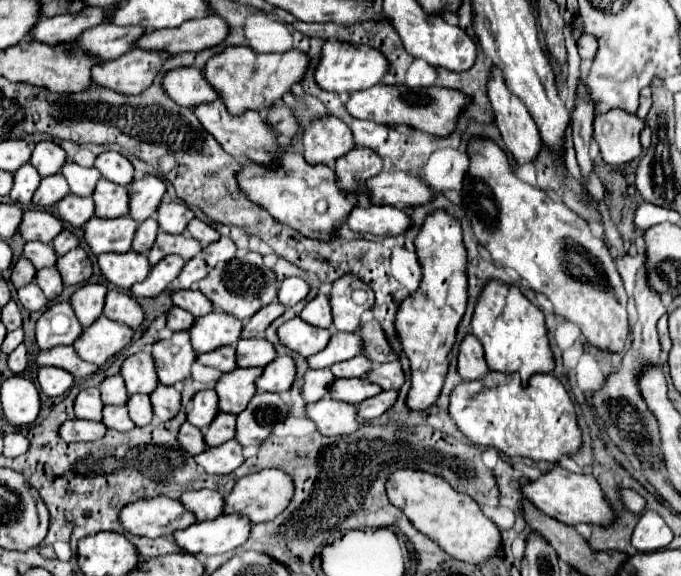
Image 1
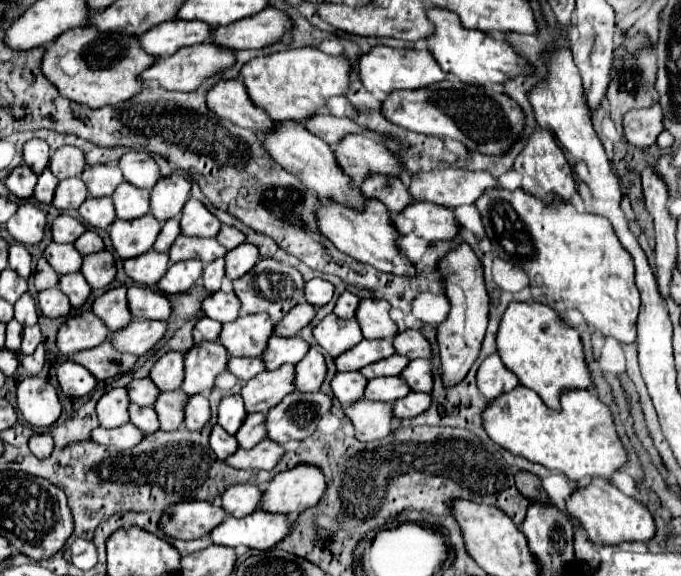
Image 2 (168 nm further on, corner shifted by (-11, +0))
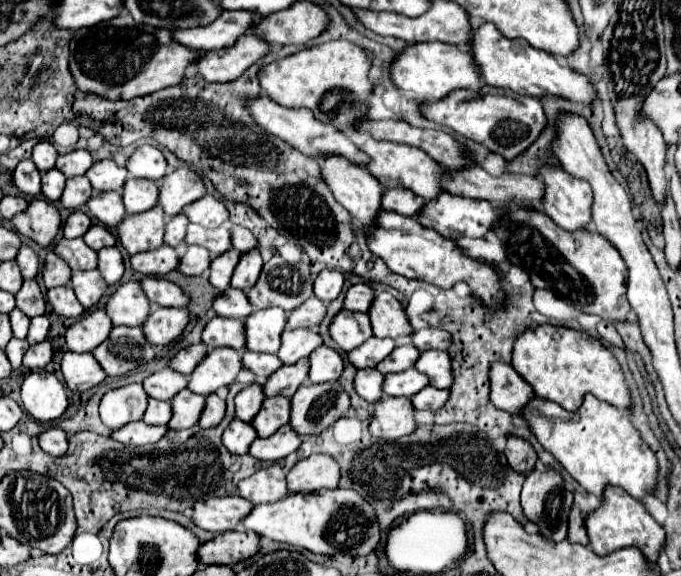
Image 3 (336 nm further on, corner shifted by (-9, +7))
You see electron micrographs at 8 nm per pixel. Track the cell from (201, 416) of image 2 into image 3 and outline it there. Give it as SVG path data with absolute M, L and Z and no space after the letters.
M211 393L209 397L205 397L205 407L201 411L201 417L199 417L199 425L203 429L209 429L209 427L215 427L221 423L225 415L225 401L217 395L217 393Z

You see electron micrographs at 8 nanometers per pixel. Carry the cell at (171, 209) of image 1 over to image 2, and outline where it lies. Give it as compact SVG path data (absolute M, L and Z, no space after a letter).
M191 198L185 208L181 210L181 234L185 236L201 236L201 238L215 238L219 234L221 222L213 216L207 206L195 198Z

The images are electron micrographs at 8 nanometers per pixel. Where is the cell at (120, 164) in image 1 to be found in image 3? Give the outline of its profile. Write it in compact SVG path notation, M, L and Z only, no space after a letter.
M143 145L135 149L135 153L129 157L125 167L133 177L151 179L151 181L157 181L167 173L167 163L163 153L151 145Z

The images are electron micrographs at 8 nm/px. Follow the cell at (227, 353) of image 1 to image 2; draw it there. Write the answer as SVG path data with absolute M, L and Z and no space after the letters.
M231 358L229 360L229 372L233 372L243 382L251 380L263 370L265 370L263 358Z

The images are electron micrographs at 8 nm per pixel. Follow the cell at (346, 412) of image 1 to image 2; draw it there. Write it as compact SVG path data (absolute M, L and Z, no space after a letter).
M359 400L345 408L347 418L351 418L355 426L355 436L361 442L381 440L395 430L393 404L389 402L369 402Z

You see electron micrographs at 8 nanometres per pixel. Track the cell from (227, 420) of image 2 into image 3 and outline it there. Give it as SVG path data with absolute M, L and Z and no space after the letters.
M253 383L251 387L245 387L243 391L239 391L235 397L235 419L249 423L257 415L263 399L265 397L261 393L259 383Z

